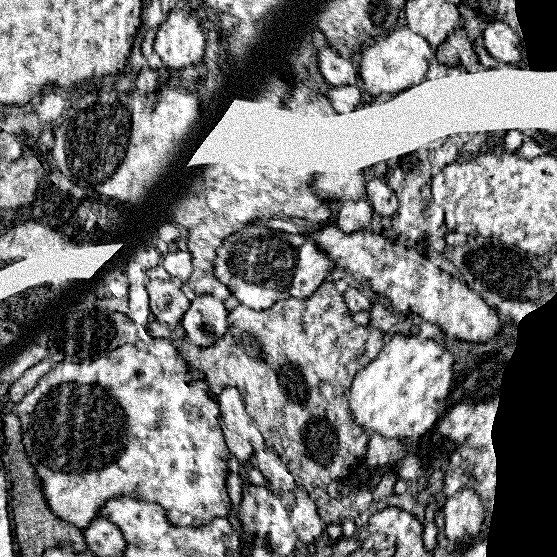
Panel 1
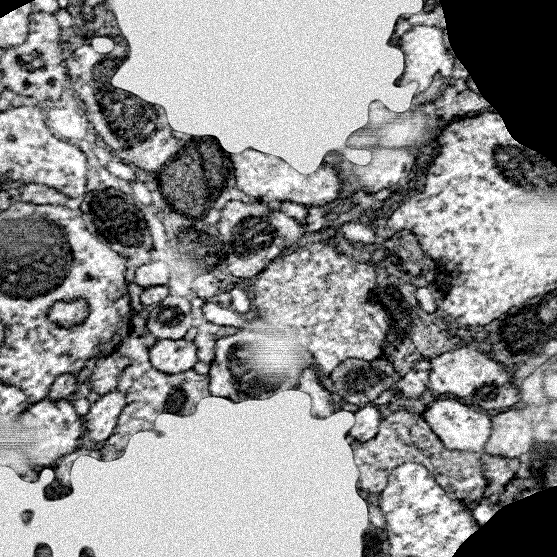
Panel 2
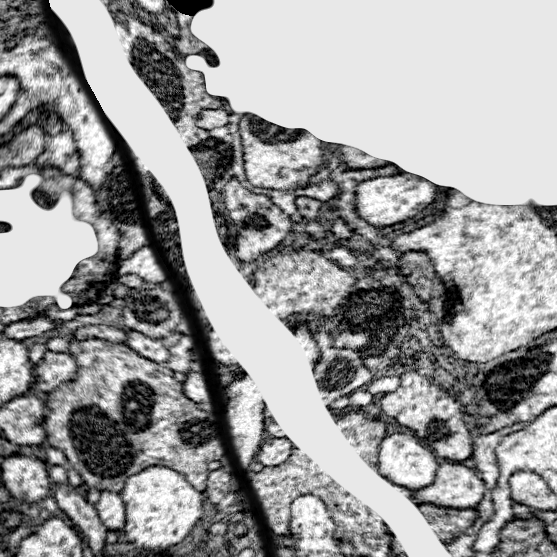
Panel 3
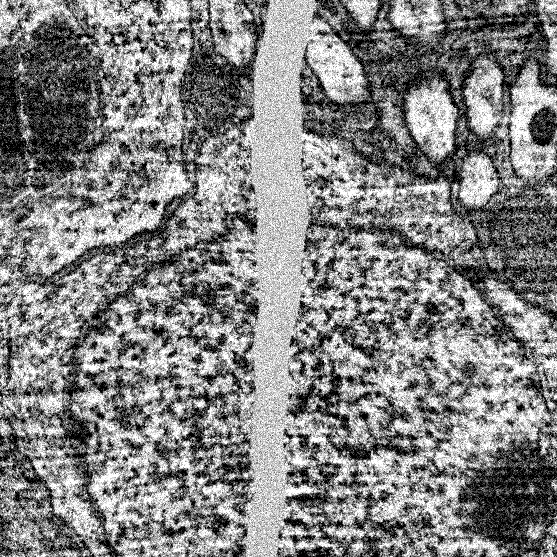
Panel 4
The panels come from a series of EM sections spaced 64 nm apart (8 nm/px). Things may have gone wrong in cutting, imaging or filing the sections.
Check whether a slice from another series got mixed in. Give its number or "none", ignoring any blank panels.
4

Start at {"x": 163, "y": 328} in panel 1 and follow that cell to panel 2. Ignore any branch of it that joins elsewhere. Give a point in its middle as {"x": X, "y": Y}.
{"x": 138, "y": 325}

